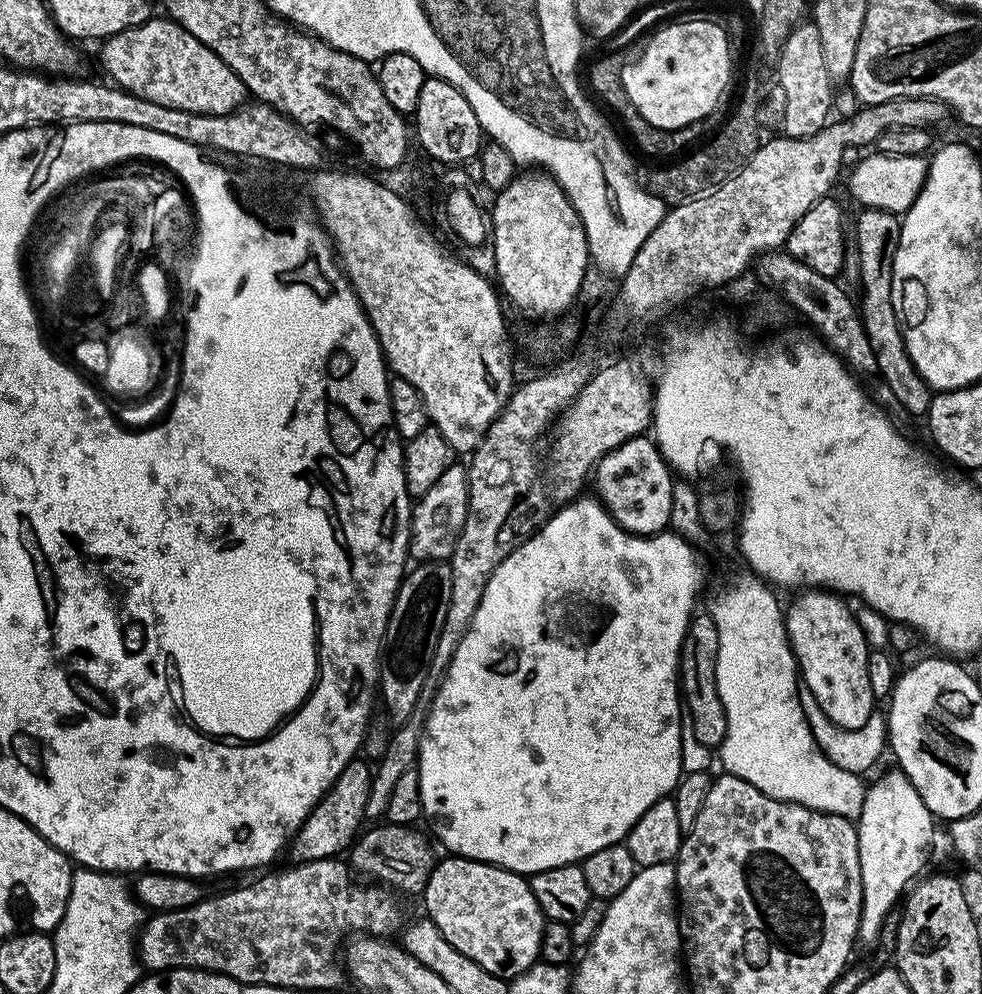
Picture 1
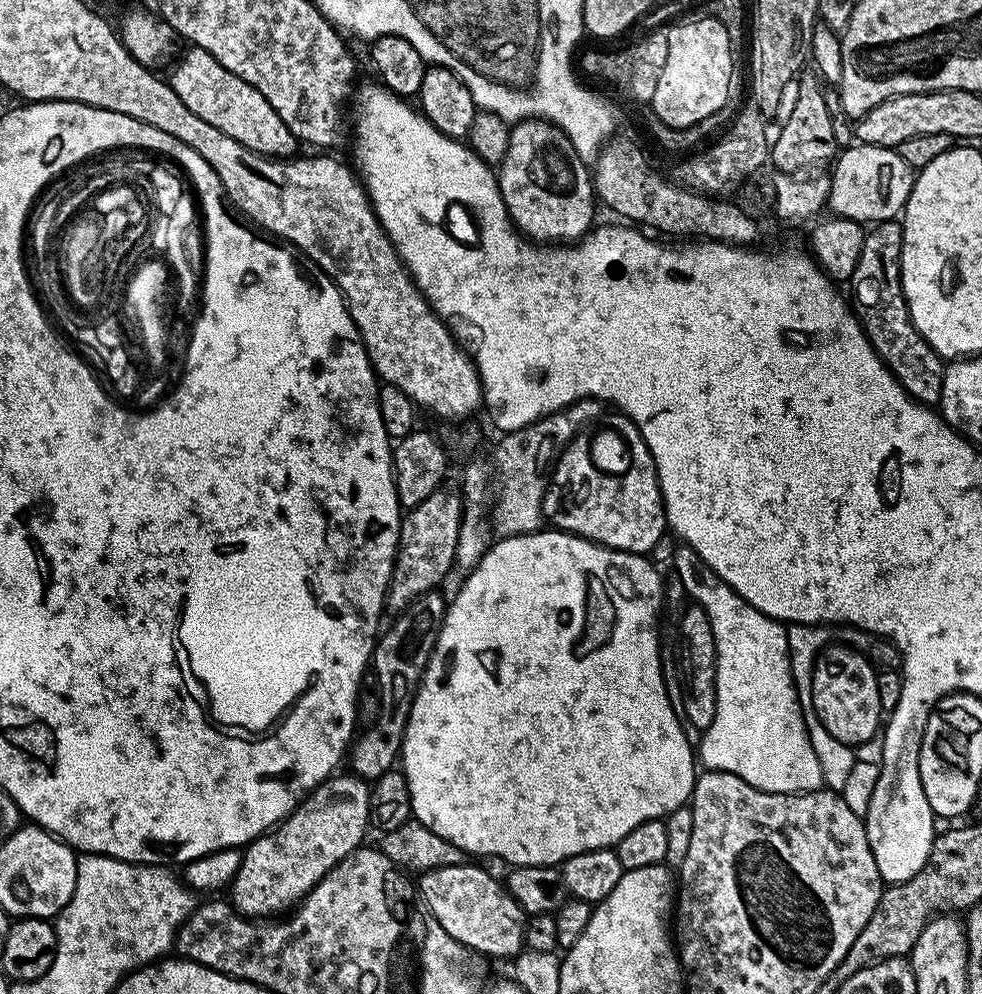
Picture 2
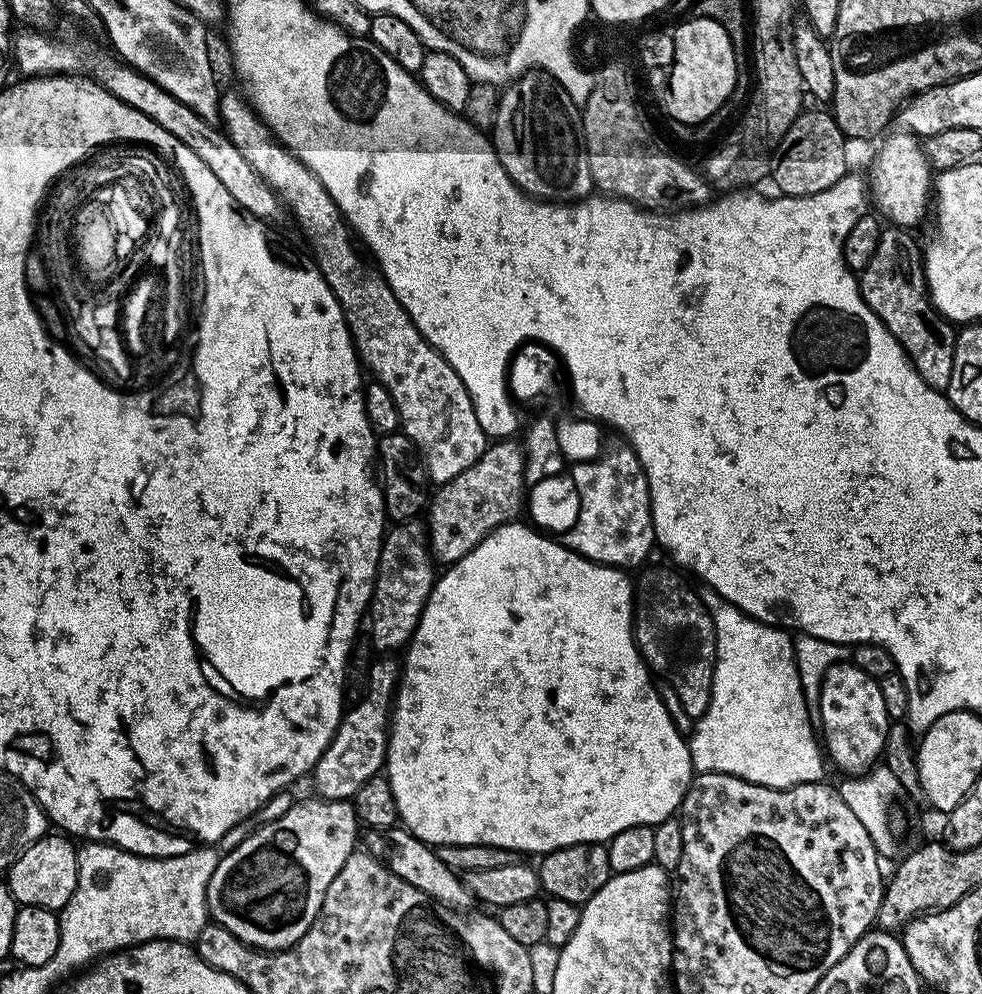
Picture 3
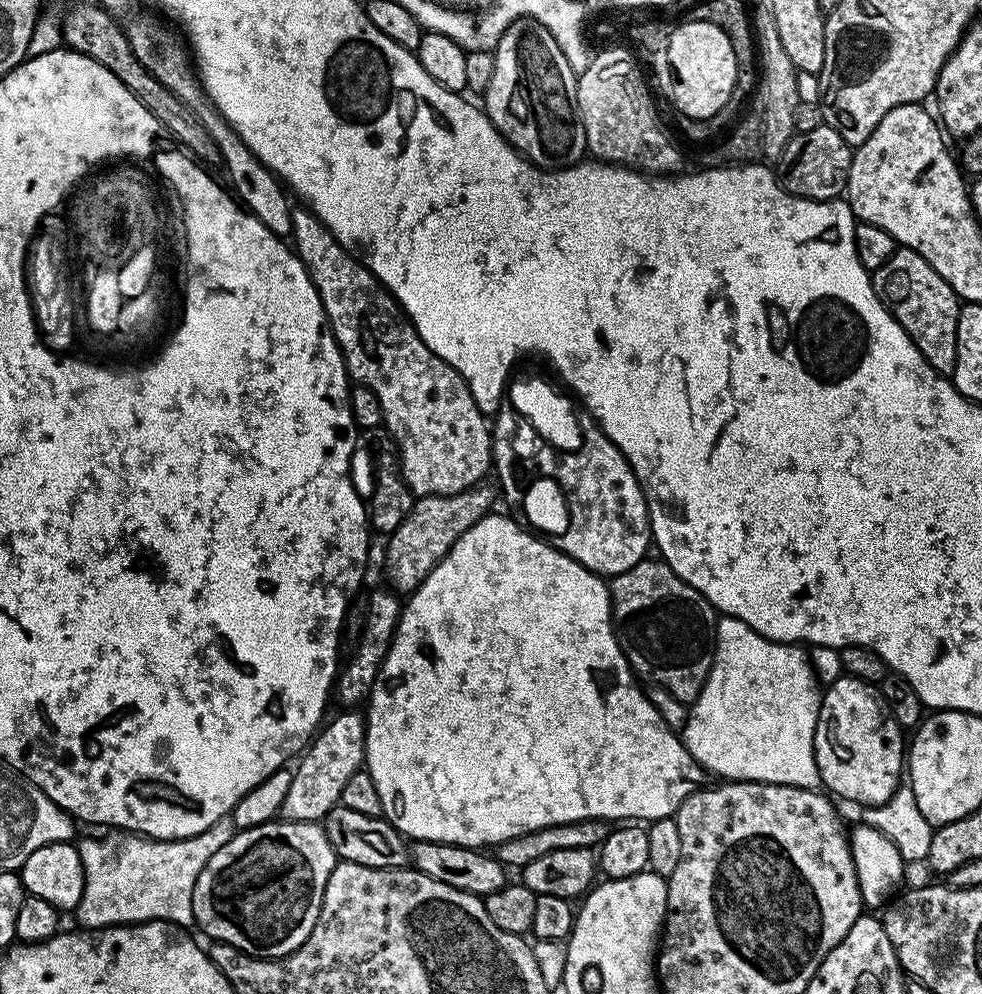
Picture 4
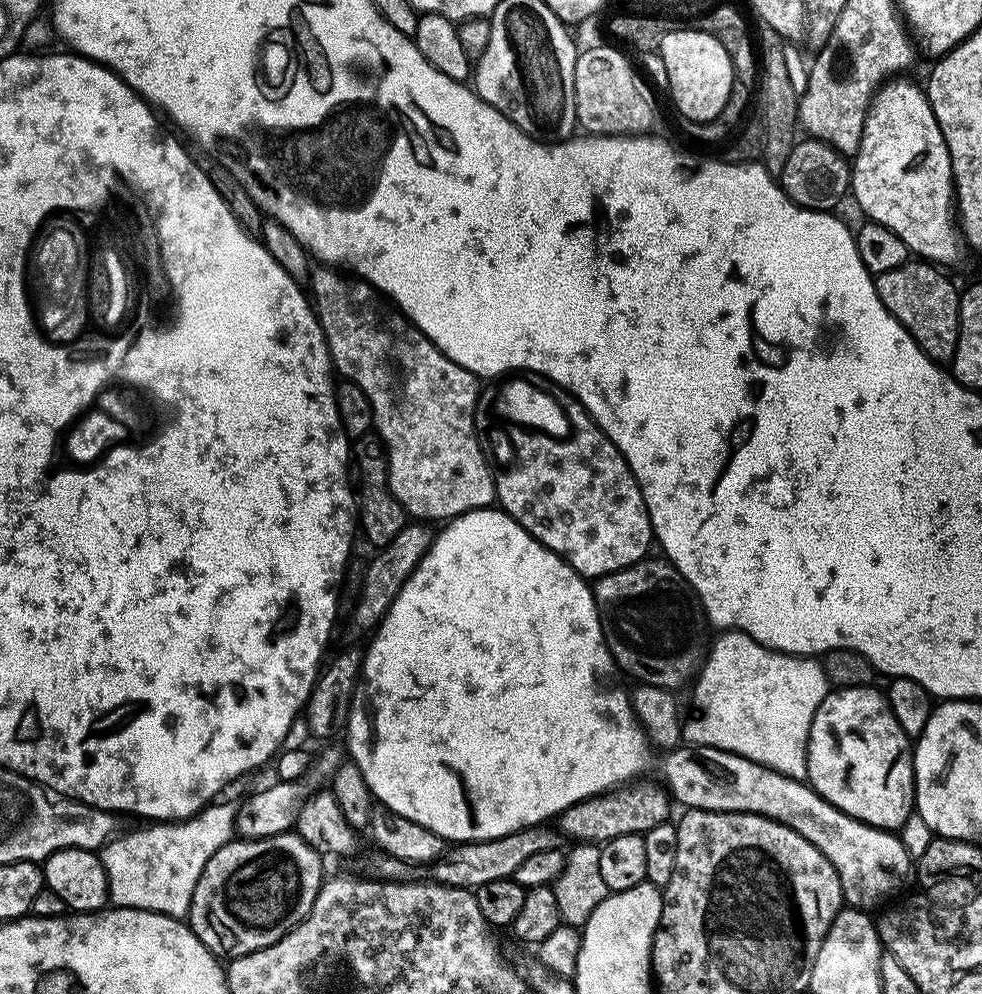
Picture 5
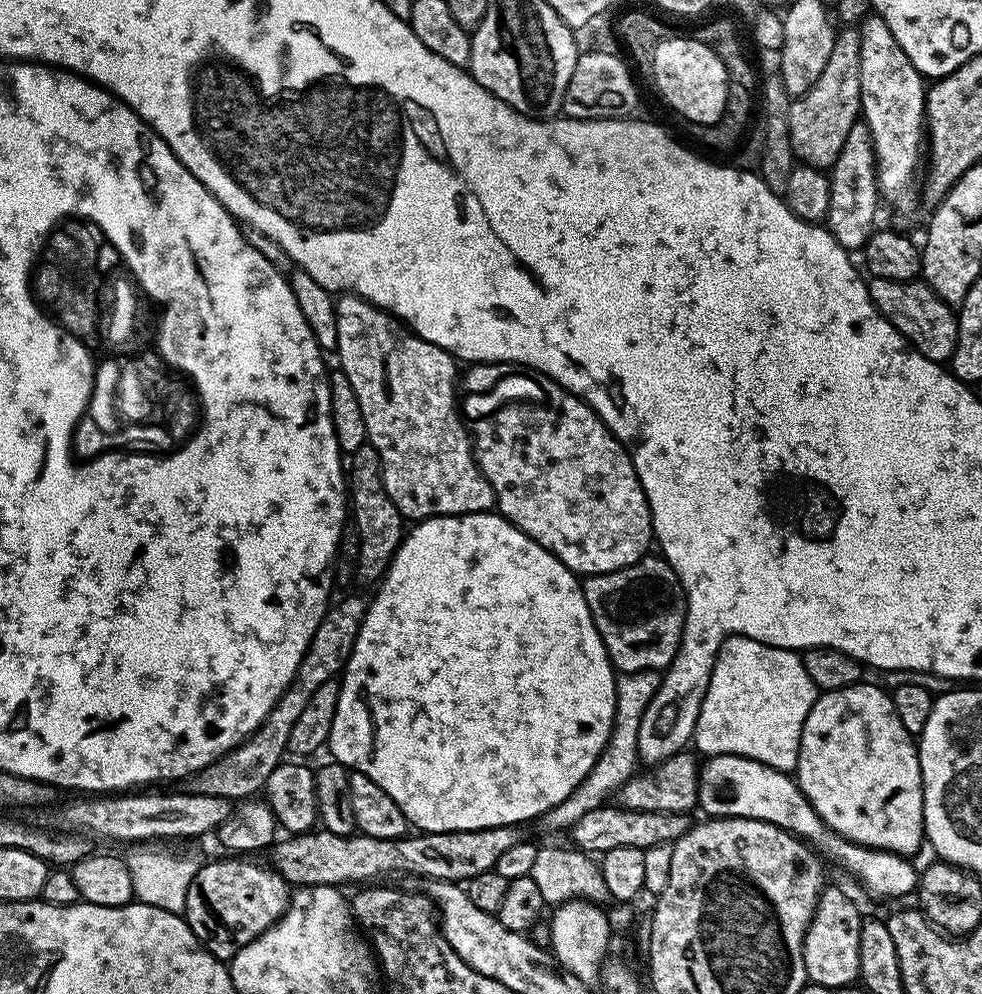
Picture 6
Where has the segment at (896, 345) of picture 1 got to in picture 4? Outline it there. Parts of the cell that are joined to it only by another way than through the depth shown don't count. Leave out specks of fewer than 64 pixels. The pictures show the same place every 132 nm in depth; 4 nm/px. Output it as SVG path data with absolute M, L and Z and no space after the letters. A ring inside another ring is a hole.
M900 246L878 270L871 273L872 285L886 310L910 334L914 346L935 372L951 377L956 365L956 339L962 301L950 285L914 250Z

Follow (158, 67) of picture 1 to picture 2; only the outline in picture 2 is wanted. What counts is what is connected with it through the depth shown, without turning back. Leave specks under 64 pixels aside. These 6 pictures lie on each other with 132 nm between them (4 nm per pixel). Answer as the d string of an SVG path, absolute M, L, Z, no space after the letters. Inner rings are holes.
M195 46L187 49L189 52L184 57L177 59L171 65L172 76L170 83L174 94L182 98L193 114L198 114L198 118L203 118L205 122L210 122L217 130L222 130L222 134L230 134L234 142L242 142L250 150L254 150L259 156L271 156L273 158L292 158L297 155L298 141L294 134L278 118L274 106L250 86L250 82L242 82L238 74L230 74L214 54L206 54L206 50Z

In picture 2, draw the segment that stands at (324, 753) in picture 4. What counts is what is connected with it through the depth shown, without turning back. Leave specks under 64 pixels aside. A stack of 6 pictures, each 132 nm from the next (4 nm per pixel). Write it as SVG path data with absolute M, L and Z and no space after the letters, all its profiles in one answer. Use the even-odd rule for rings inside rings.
M433 590L419 596L409 608L405 608L393 619L396 621L389 626L388 633L386 628L376 641L370 664L374 672L376 668L376 680L380 683L380 717L373 728L359 733L358 739L350 748L351 771L363 780L376 781L382 774L393 771L401 759L410 706L420 689L420 680L424 676L444 621L446 600L445 597L440 597L440 594L439 591Z

